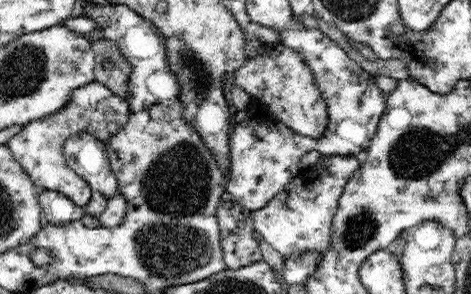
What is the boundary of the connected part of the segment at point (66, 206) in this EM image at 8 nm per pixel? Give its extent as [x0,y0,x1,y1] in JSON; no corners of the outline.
[39,191,85,224]

